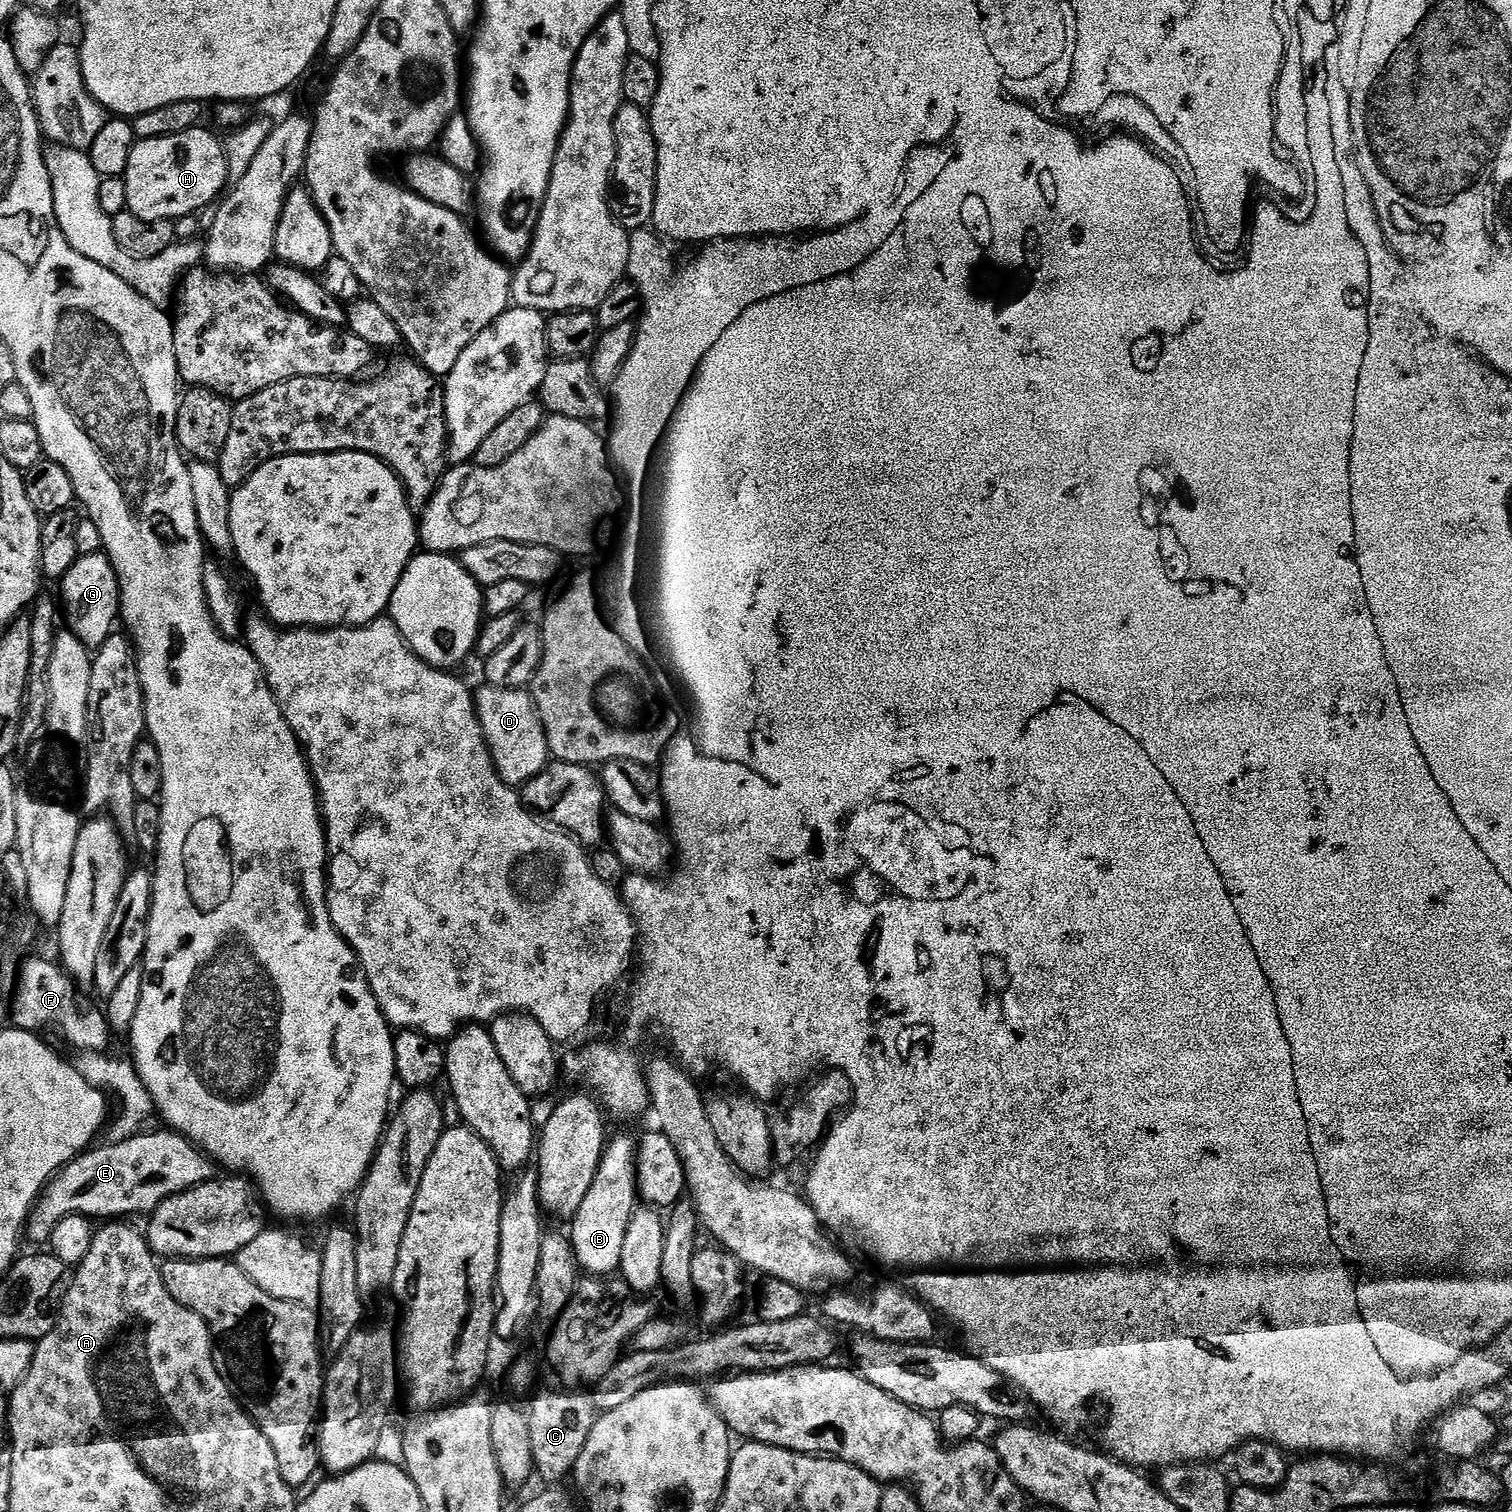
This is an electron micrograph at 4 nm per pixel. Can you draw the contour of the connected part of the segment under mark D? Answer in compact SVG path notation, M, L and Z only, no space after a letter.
M484 686L474 696L476 716L484 731L484 740L497 761L503 762L512 756L512 760L520 769L517 772L503 773L504 783L509 786L523 786L545 769L549 759L548 739L540 718L536 715L536 705L531 695L518 688L494 688Z

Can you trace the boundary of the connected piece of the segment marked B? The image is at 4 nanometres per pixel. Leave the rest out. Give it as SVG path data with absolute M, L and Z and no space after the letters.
M616 1136L613 1140L611 1137L605 1143L598 1174L594 1174L594 1182L590 1182L582 1206L578 1206L570 1221L572 1252L576 1255L577 1265L583 1271L585 1268L589 1277L608 1278L620 1267L622 1238L626 1236L626 1226L630 1226L632 1213L638 1207L636 1145L637 1141L628 1136Z

